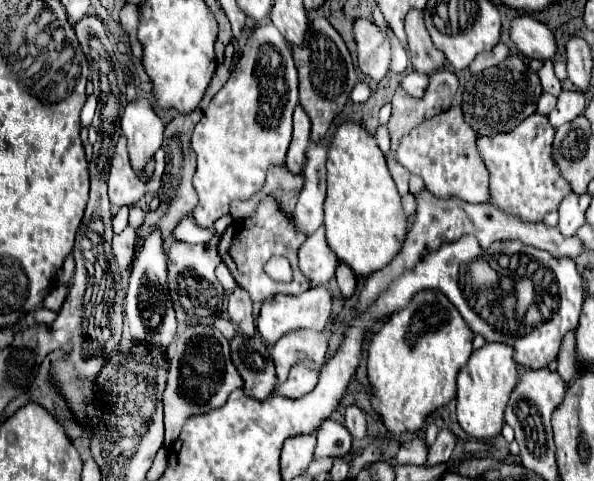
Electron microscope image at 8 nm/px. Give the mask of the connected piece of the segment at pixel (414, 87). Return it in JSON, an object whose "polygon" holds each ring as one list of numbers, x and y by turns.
{"polygon":[[409,70,401,80,399,80,399,88,409,94,409,96,423,96,425,88,429,84,427,76,417,76,413,70]]}

